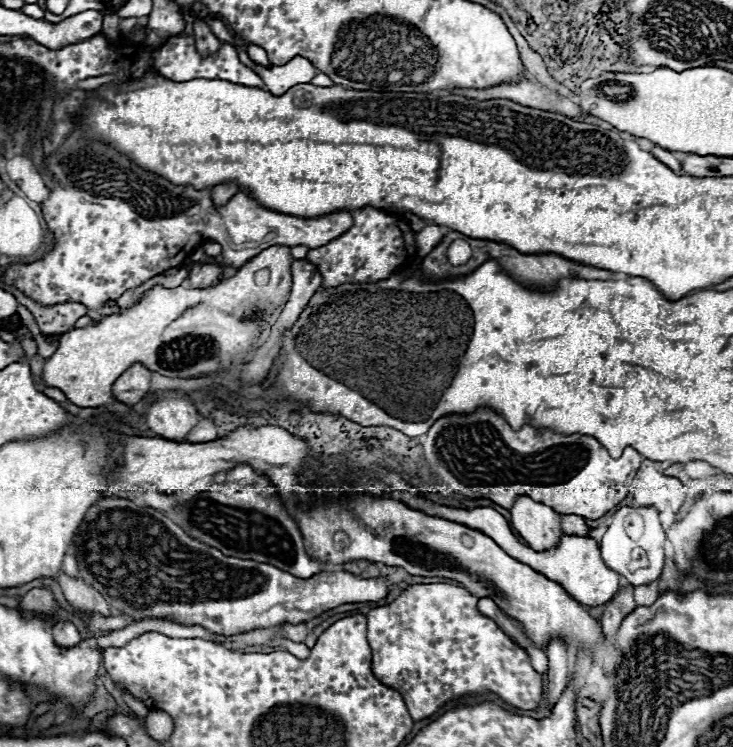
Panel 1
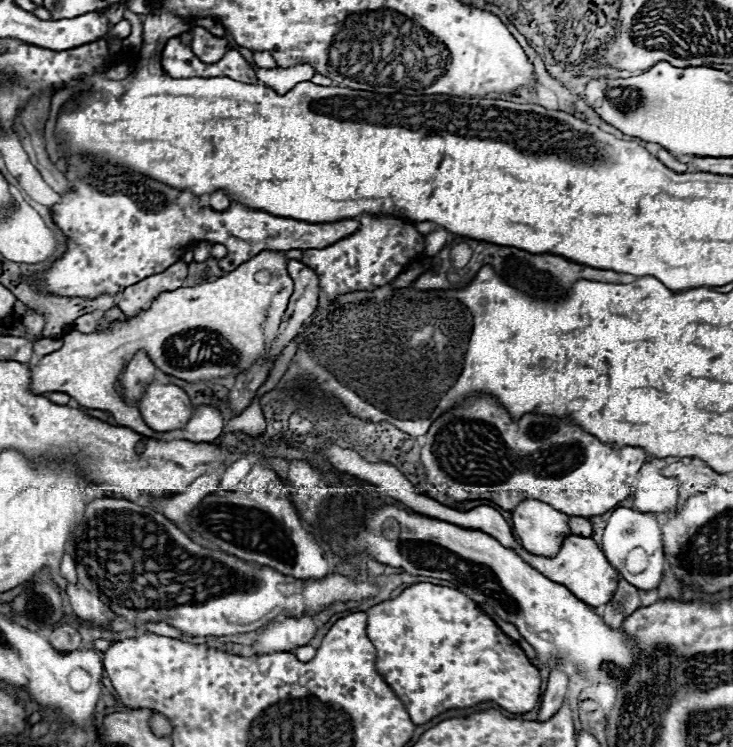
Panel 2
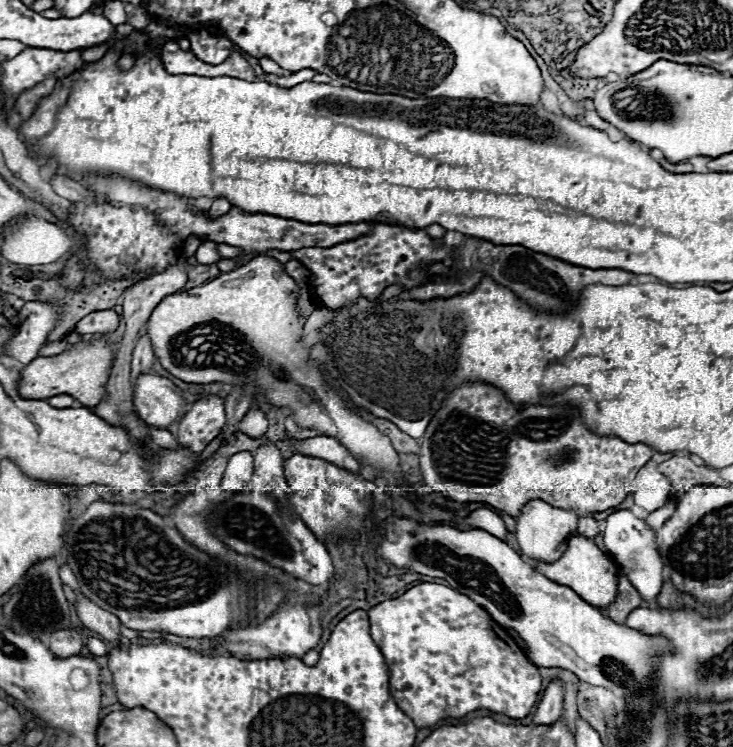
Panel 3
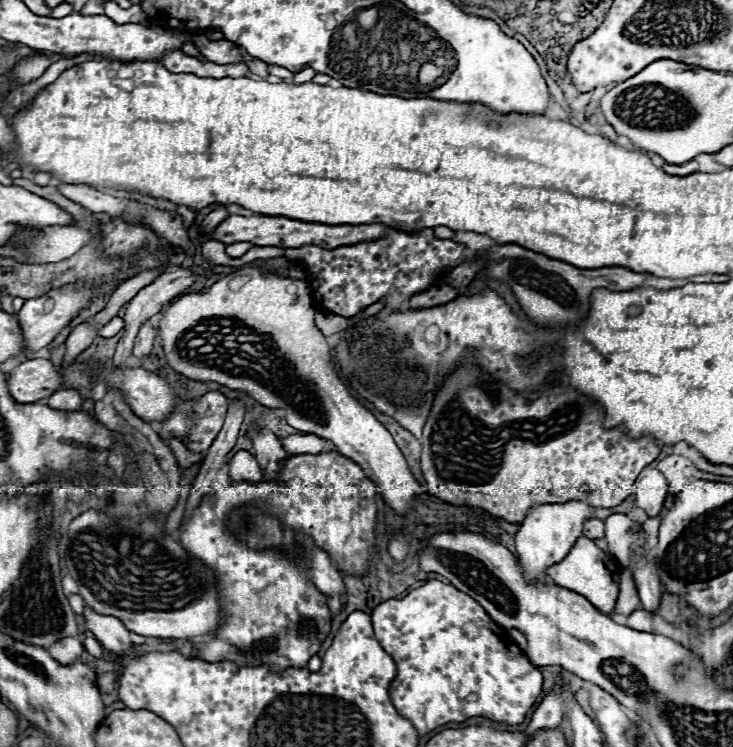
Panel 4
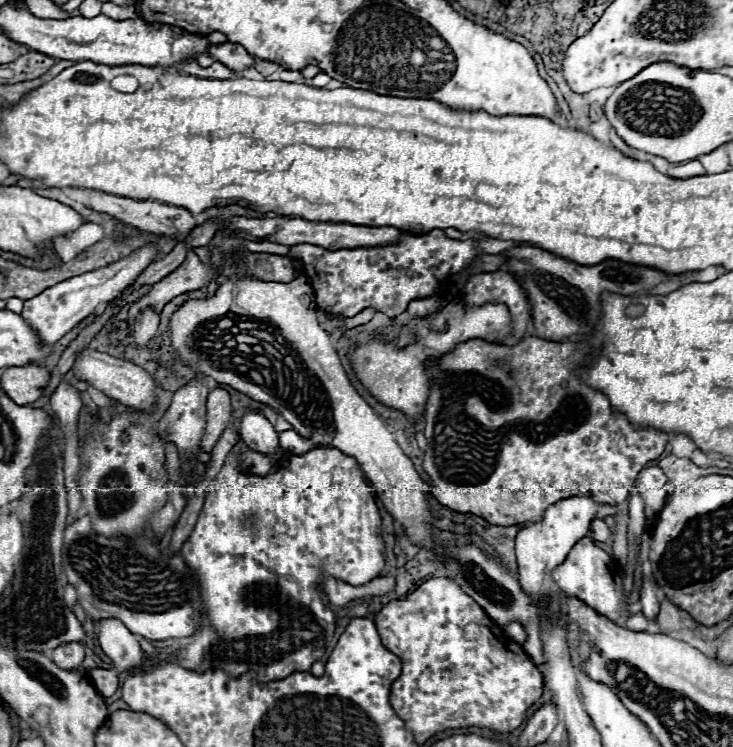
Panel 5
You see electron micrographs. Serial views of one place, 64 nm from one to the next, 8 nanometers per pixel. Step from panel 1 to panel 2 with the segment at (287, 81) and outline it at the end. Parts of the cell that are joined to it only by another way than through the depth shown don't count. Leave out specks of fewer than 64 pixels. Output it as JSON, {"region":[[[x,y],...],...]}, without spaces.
{"region":[[[306,62],[290,66],[290,68],[272,68],[272,70],[264,70],[264,68],[258,68],[254,64],[250,64],[250,66],[256,70],[258,80],[262,84],[270,86],[276,94],[286,94],[296,84],[312,80],[312,76],[316,74],[316,70]]]}

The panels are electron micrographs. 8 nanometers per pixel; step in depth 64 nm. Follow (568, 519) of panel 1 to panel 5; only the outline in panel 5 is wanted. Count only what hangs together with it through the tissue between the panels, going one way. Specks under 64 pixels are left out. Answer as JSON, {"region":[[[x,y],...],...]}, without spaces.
{"region":[[[592,520],[588,536],[590,536],[592,540],[600,540],[600,542],[608,542],[608,544],[612,542],[610,530],[608,530],[608,526],[604,524],[604,520]]]}

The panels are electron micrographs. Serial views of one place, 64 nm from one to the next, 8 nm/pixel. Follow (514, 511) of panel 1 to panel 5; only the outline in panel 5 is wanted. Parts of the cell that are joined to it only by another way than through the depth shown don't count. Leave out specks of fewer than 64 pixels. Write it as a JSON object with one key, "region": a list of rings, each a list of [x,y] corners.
{"region":[[[586,494],[576,496],[576,498],[568,498],[568,500],[556,502],[550,508],[546,508],[542,520],[530,522],[528,526],[524,526],[518,532],[518,536],[516,536],[518,578],[520,578],[522,588],[532,598],[544,598],[544,596],[550,596],[550,594],[558,592],[558,586],[554,584],[550,572],[556,566],[560,566],[566,560],[572,546],[588,534],[590,522],[596,518],[596,510],[598,510],[598,504]]]}

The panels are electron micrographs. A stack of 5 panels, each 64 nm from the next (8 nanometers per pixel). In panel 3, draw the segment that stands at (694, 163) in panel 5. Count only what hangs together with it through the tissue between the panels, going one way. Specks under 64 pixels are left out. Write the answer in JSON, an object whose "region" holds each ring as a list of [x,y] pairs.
{"region":[[[662,156],[662,160],[660,160],[660,164],[662,164],[668,172],[674,172],[674,174],[688,174],[688,172],[692,172],[692,164],[688,164],[688,162],[672,164],[672,162],[668,162],[664,156]]]}

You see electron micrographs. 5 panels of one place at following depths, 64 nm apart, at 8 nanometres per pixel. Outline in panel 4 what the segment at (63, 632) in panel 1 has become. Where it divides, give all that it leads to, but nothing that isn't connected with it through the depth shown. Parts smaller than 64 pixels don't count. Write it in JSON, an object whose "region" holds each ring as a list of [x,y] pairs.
{"region":[[[66,636],[66,638],[60,638],[58,642],[54,642],[54,646],[50,646],[48,652],[60,664],[72,664],[74,660],[78,660],[82,656],[84,644],[82,644],[80,636]]]}

